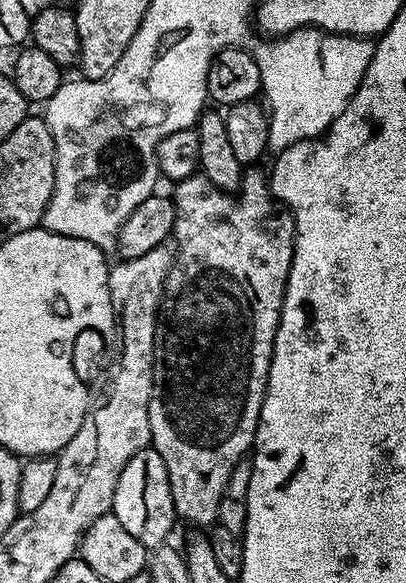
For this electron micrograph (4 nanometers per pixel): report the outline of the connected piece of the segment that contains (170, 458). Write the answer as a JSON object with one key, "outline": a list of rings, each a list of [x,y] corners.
{"outline":[[[258,170],[243,175],[237,198],[221,192],[201,174],[173,185],[172,199],[178,211],[172,233],[176,259],[162,291],[148,422],[150,444],[164,458],[168,470],[177,519],[194,524],[190,526],[210,526],[217,521],[228,478],[232,478],[232,470],[253,449],[258,421],[262,418],[276,330],[282,320],[286,279],[294,257],[294,217],[276,206],[267,177],[254,171]]]}

